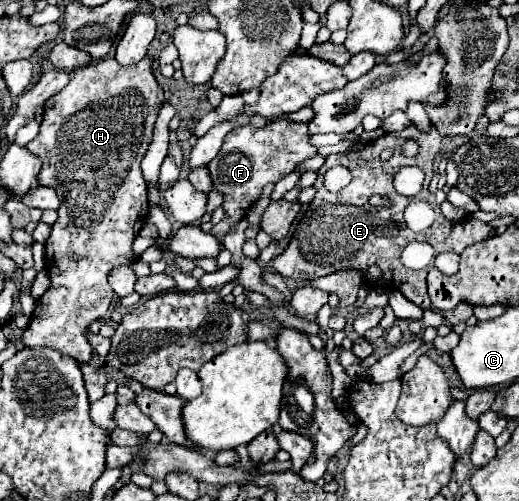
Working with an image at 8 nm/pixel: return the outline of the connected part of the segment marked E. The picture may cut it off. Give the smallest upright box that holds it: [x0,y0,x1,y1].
[272,122,494,306]

